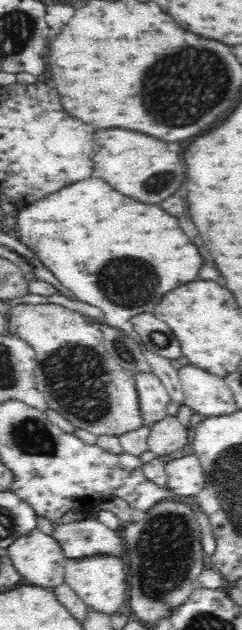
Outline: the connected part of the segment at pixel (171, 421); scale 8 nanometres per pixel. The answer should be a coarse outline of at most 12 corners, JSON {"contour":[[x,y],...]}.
{"contour":[[167,415],[149,426],[146,437],[151,456],[174,452],[187,441],[177,417]]}

